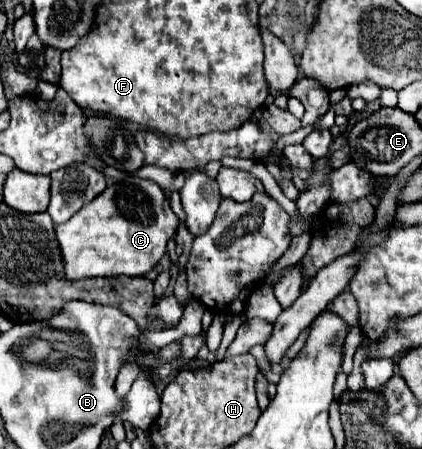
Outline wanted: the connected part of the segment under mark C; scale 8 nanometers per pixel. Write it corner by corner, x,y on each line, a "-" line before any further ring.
127,177
123,181
111,183
93,203
87,203
77,211
69,221
55,225
55,235
61,247
61,259
65,263
67,279
85,279
85,277
141,277
151,271
165,253
167,241
175,235
177,215
169,207
169,199
155,181

